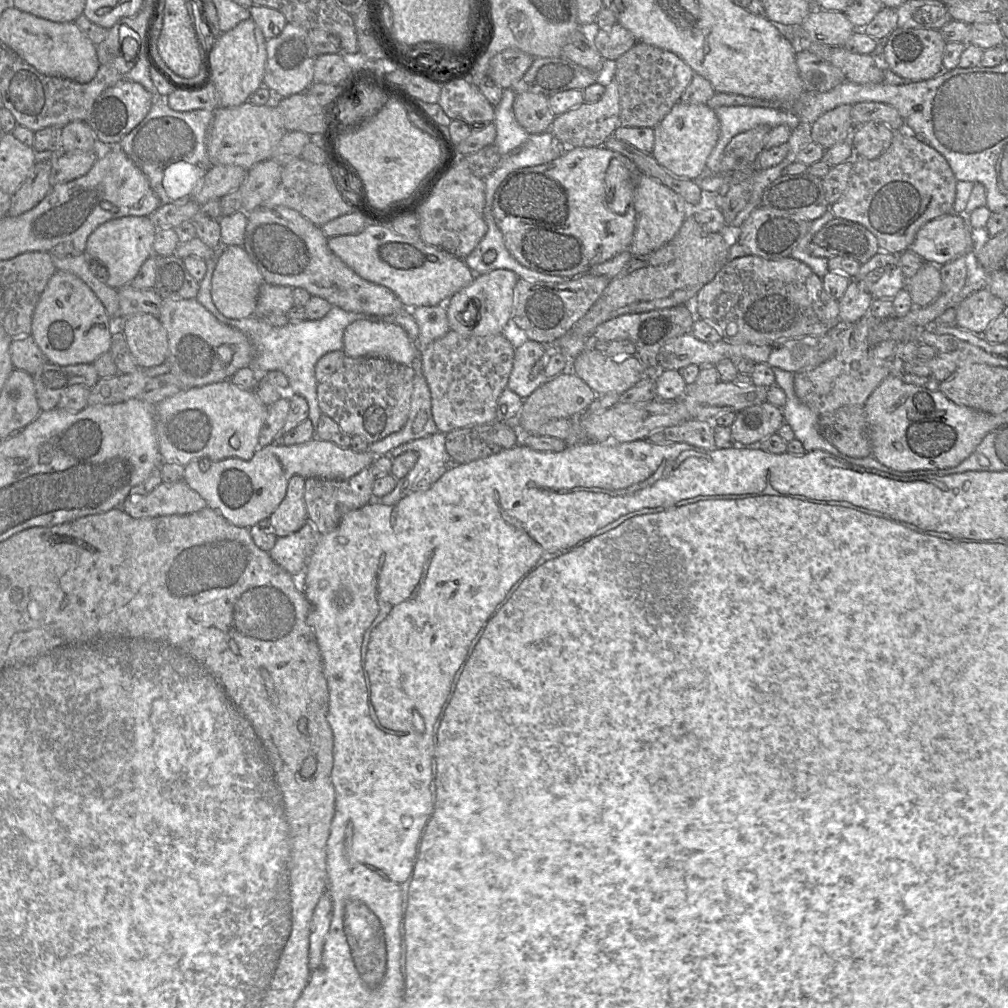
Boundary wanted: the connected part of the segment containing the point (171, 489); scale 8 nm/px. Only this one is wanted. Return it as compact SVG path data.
M183 480L162 482L146 495L128 497L120 506L133 518L187 515L205 507L205 499Z

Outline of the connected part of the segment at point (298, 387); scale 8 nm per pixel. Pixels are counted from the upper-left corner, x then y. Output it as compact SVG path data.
M214 257L206 260L207 270L203 279L199 282L199 291L196 300L211 312L220 322L238 329L248 336L253 349L254 357L250 365L256 373L267 373L269 371L281 371L289 381L290 394L298 394L304 397L308 403L308 419L311 421L314 436L318 421L322 414L317 399L317 380L315 378L315 365L326 353L340 351L343 349L343 335L346 327L352 322L365 319L372 322L381 322L382 317L363 313L347 312L337 306L319 320L304 320L297 323L288 322L282 327L274 327L264 319L250 316L243 319L231 319L224 316L214 305L211 297L212 274L216 265Z

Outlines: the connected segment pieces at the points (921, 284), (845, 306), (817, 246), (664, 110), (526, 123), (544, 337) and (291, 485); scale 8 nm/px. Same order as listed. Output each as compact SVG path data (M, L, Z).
M924 262L916 274L907 279L908 290L914 307L924 307L935 300L942 292L939 267Z
M851 278L847 289L839 300L839 317L841 325L852 324L869 313L873 300L860 282Z
M833 218L812 238L809 252L816 257L848 257L866 263L880 251L877 238L859 223Z
M636 43L611 66L619 92L620 124L654 128L680 100L694 71L675 53L645 43Z
M535 92L517 93L513 112L517 122L531 134L548 131L556 117L550 110L549 97Z
M591 273L575 275L572 278L566 282L529 281L518 278L512 319L524 330L527 340L534 340L544 345L555 344L555 341L564 336L589 310L611 280L605 275Z
M294 475L290 478L284 499L270 515L269 521L277 537L284 537L300 530L307 522L304 501L305 478Z

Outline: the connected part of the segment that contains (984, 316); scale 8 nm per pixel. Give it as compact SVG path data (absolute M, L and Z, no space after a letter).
M986 287L972 292L956 306L955 324L967 331L982 335L990 322L1005 313L1003 301Z

